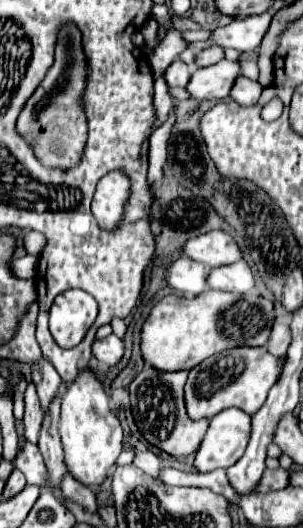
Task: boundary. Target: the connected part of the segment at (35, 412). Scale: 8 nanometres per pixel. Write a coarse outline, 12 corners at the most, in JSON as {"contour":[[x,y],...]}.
{"contour":[[29,381],[25,391],[25,437],[37,443],[43,409]]}

